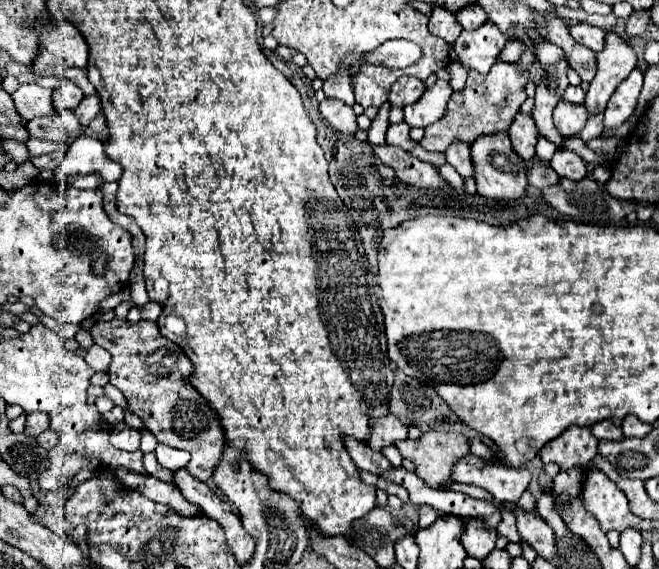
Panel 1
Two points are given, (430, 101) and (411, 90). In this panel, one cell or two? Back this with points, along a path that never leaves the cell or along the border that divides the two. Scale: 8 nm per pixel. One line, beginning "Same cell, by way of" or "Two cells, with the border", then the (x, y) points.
Two cells, with the border (403, 109), (418, 102), (425, 93), (426, 87)

